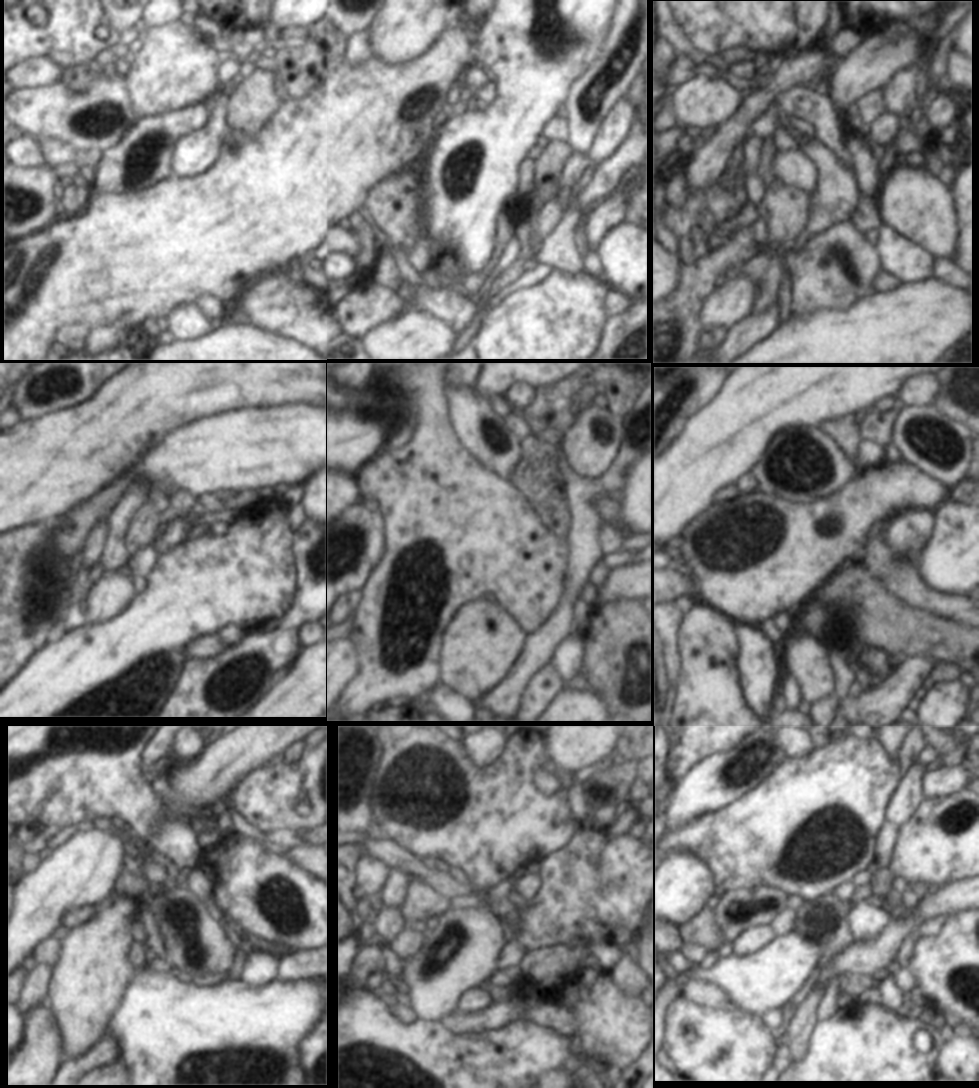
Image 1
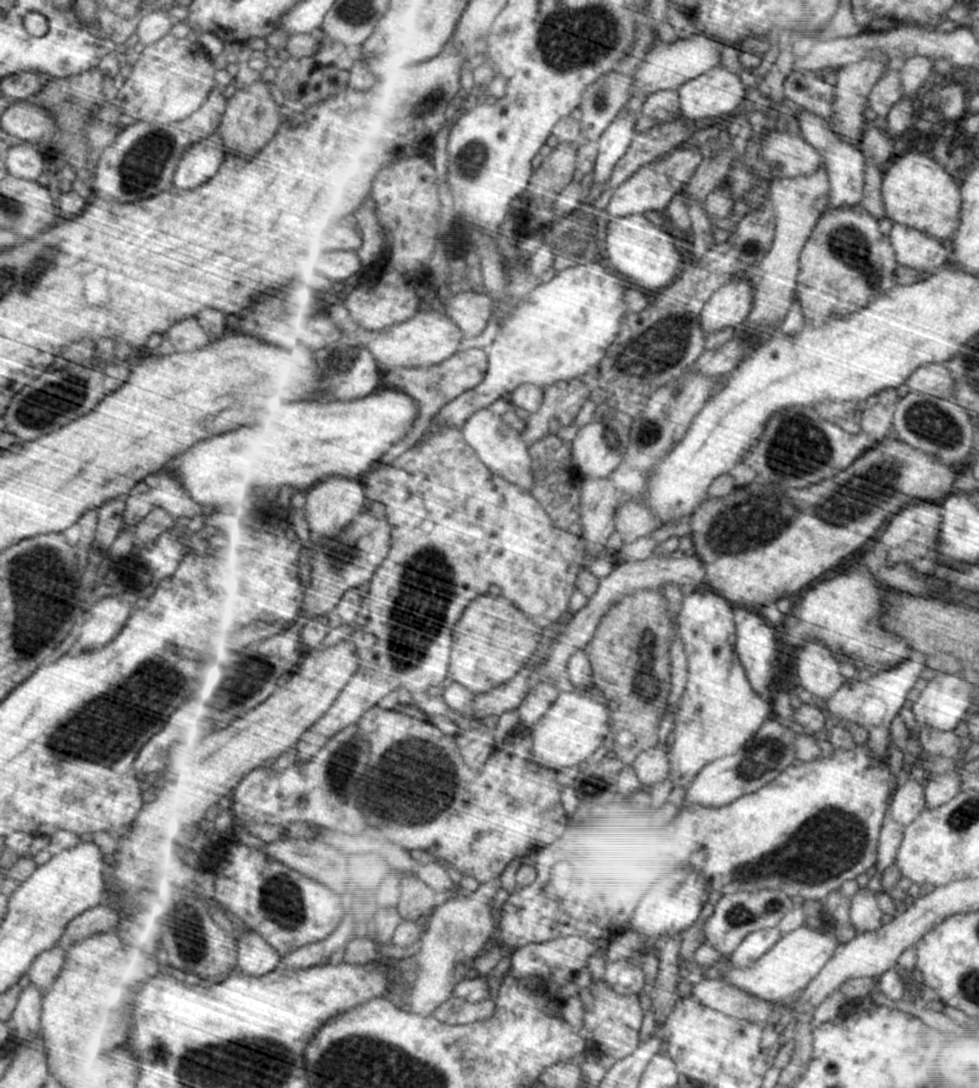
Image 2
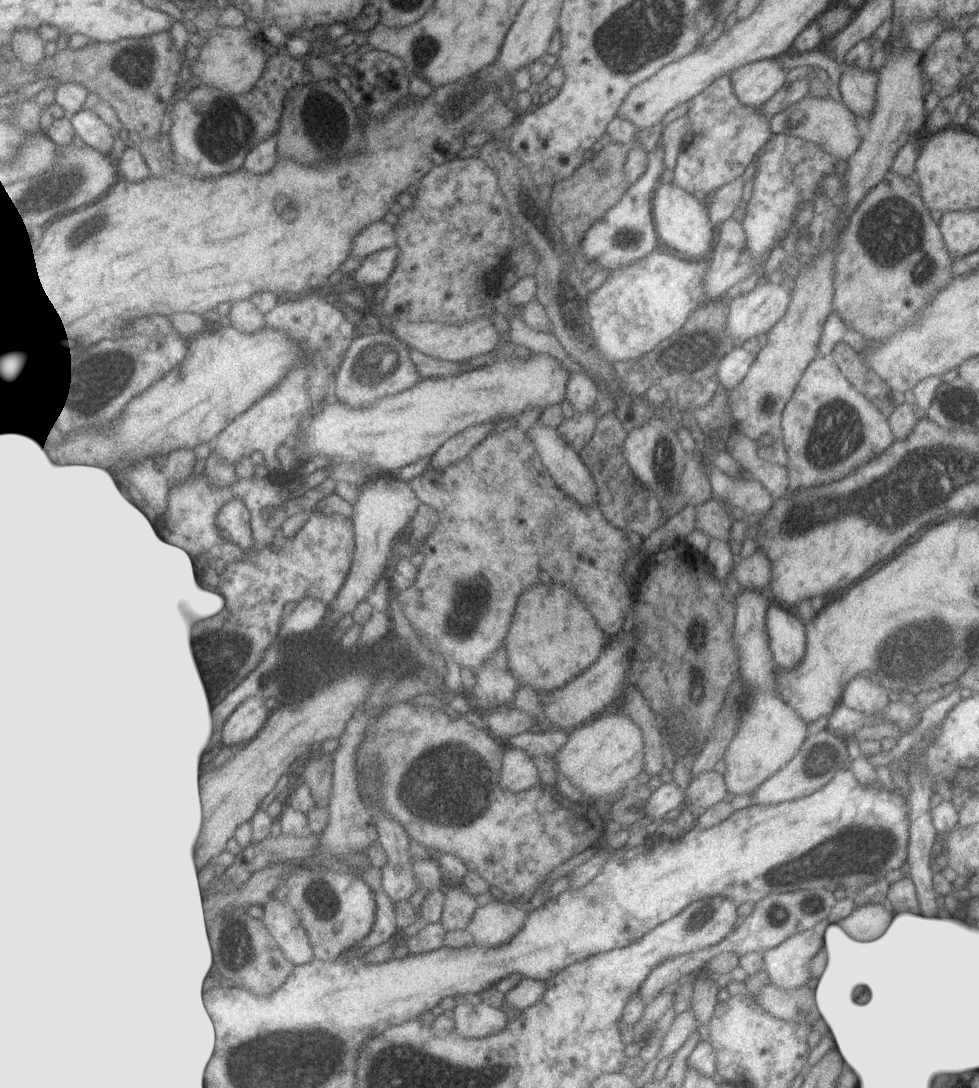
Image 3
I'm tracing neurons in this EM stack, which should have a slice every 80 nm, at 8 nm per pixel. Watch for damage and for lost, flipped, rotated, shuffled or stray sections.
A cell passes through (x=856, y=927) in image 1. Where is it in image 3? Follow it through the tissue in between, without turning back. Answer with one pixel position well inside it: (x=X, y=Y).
(x=902, y=895)

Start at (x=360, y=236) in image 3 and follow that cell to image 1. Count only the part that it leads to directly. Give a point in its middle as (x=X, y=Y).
(x=335, y=240)

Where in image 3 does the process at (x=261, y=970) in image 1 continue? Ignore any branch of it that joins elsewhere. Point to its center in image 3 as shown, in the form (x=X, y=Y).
(x=280, y=919)

